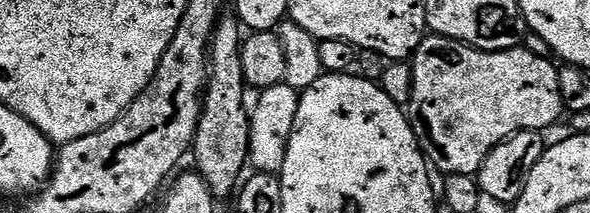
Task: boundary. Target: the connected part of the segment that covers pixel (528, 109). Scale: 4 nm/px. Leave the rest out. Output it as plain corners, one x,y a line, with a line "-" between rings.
426,36
411,58
413,94
407,106
407,116
430,166
434,170
442,169
445,175
458,173
471,177
481,170
487,155
499,143
524,129
546,131
551,128
566,108
563,95
559,95
558,66
548,56
545,57
532,53
529,47
492,53
455,39

